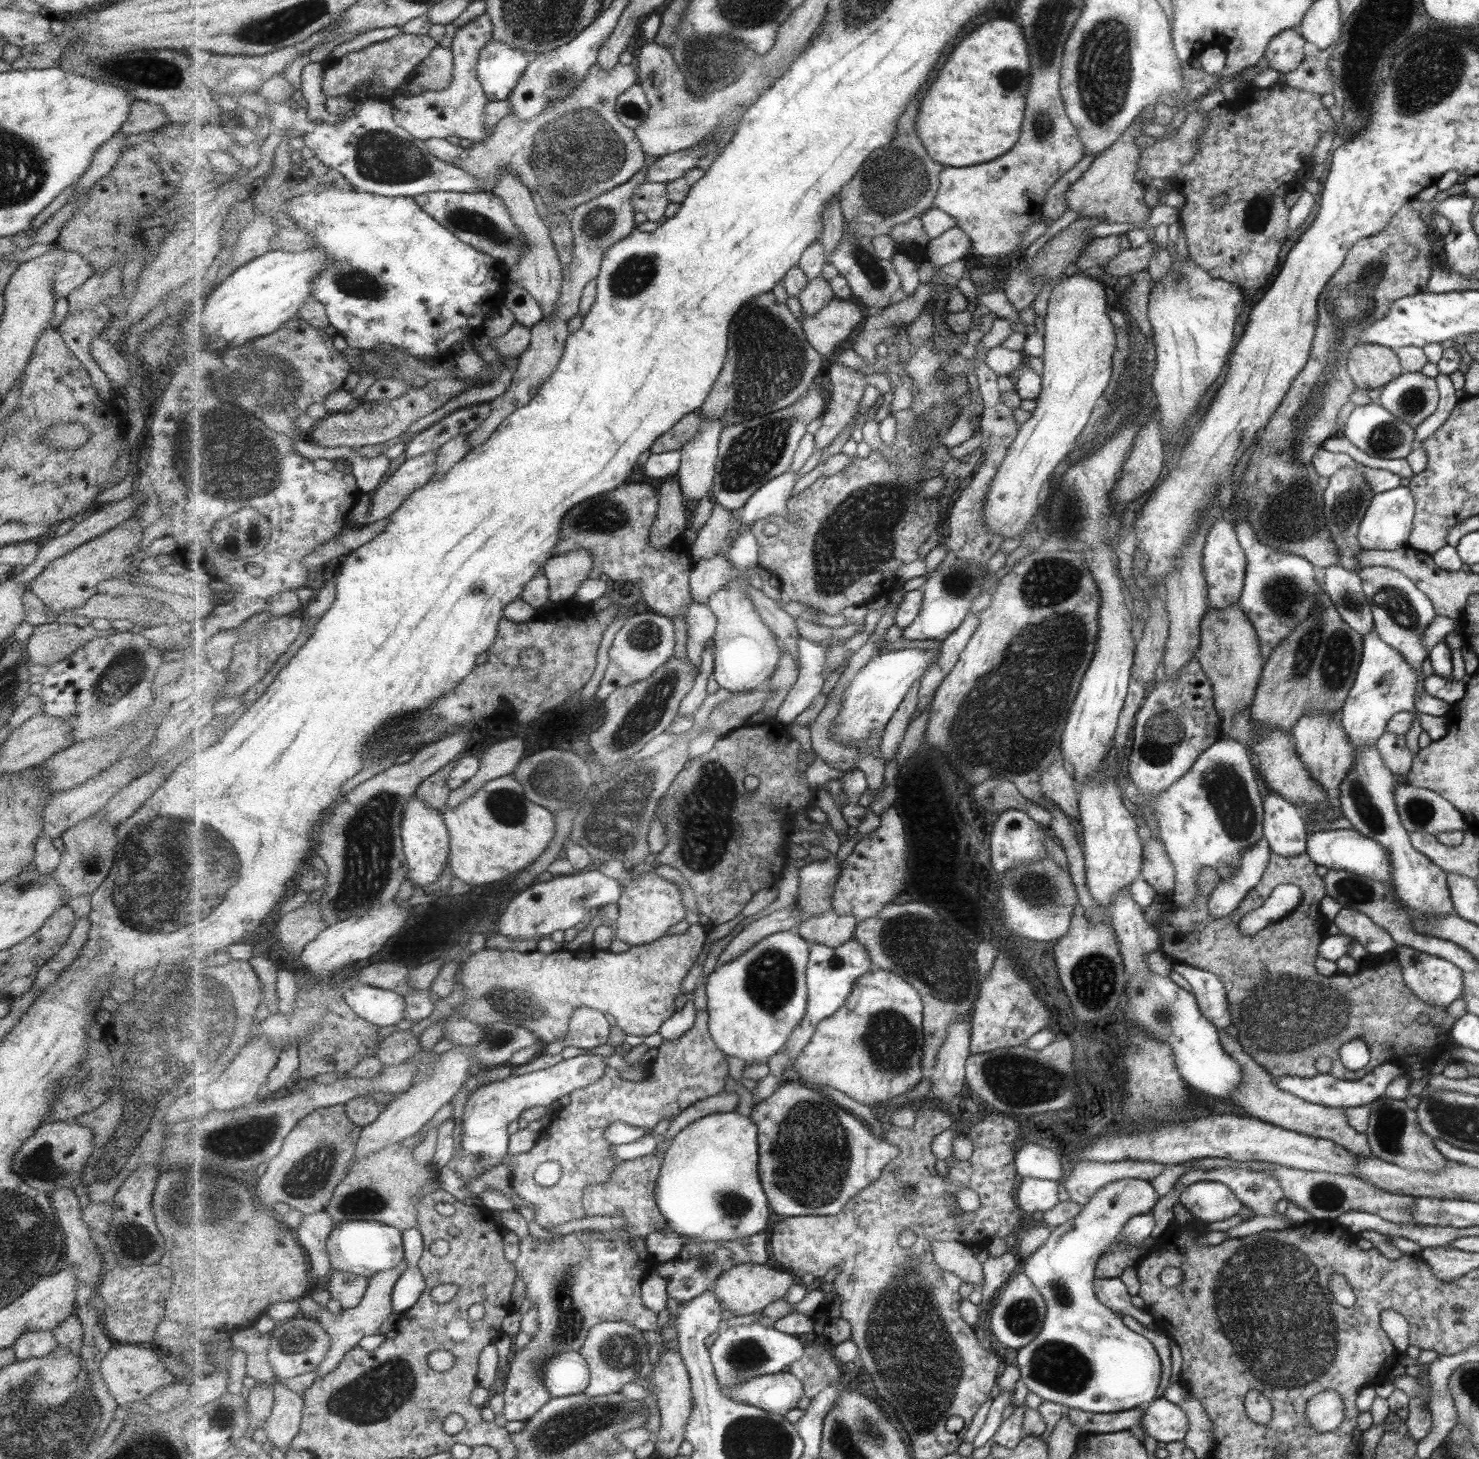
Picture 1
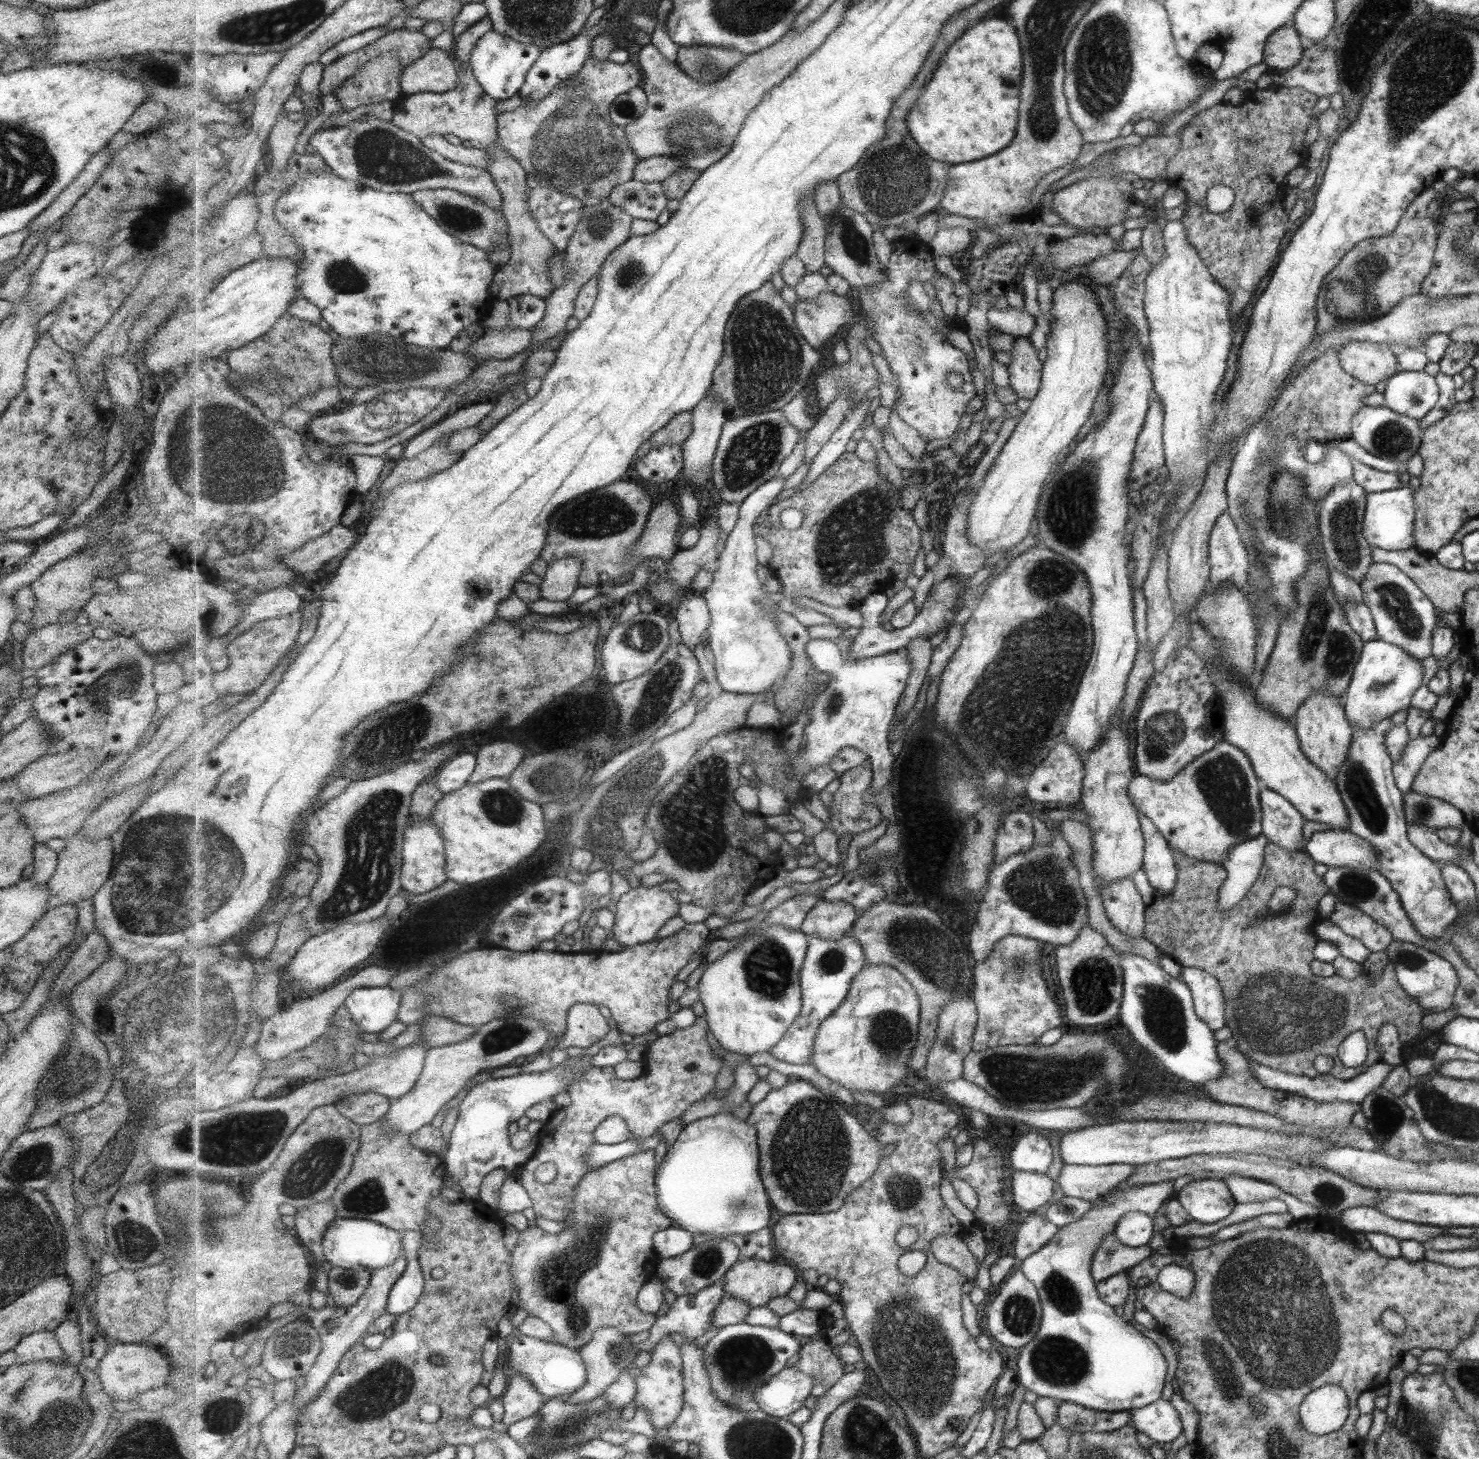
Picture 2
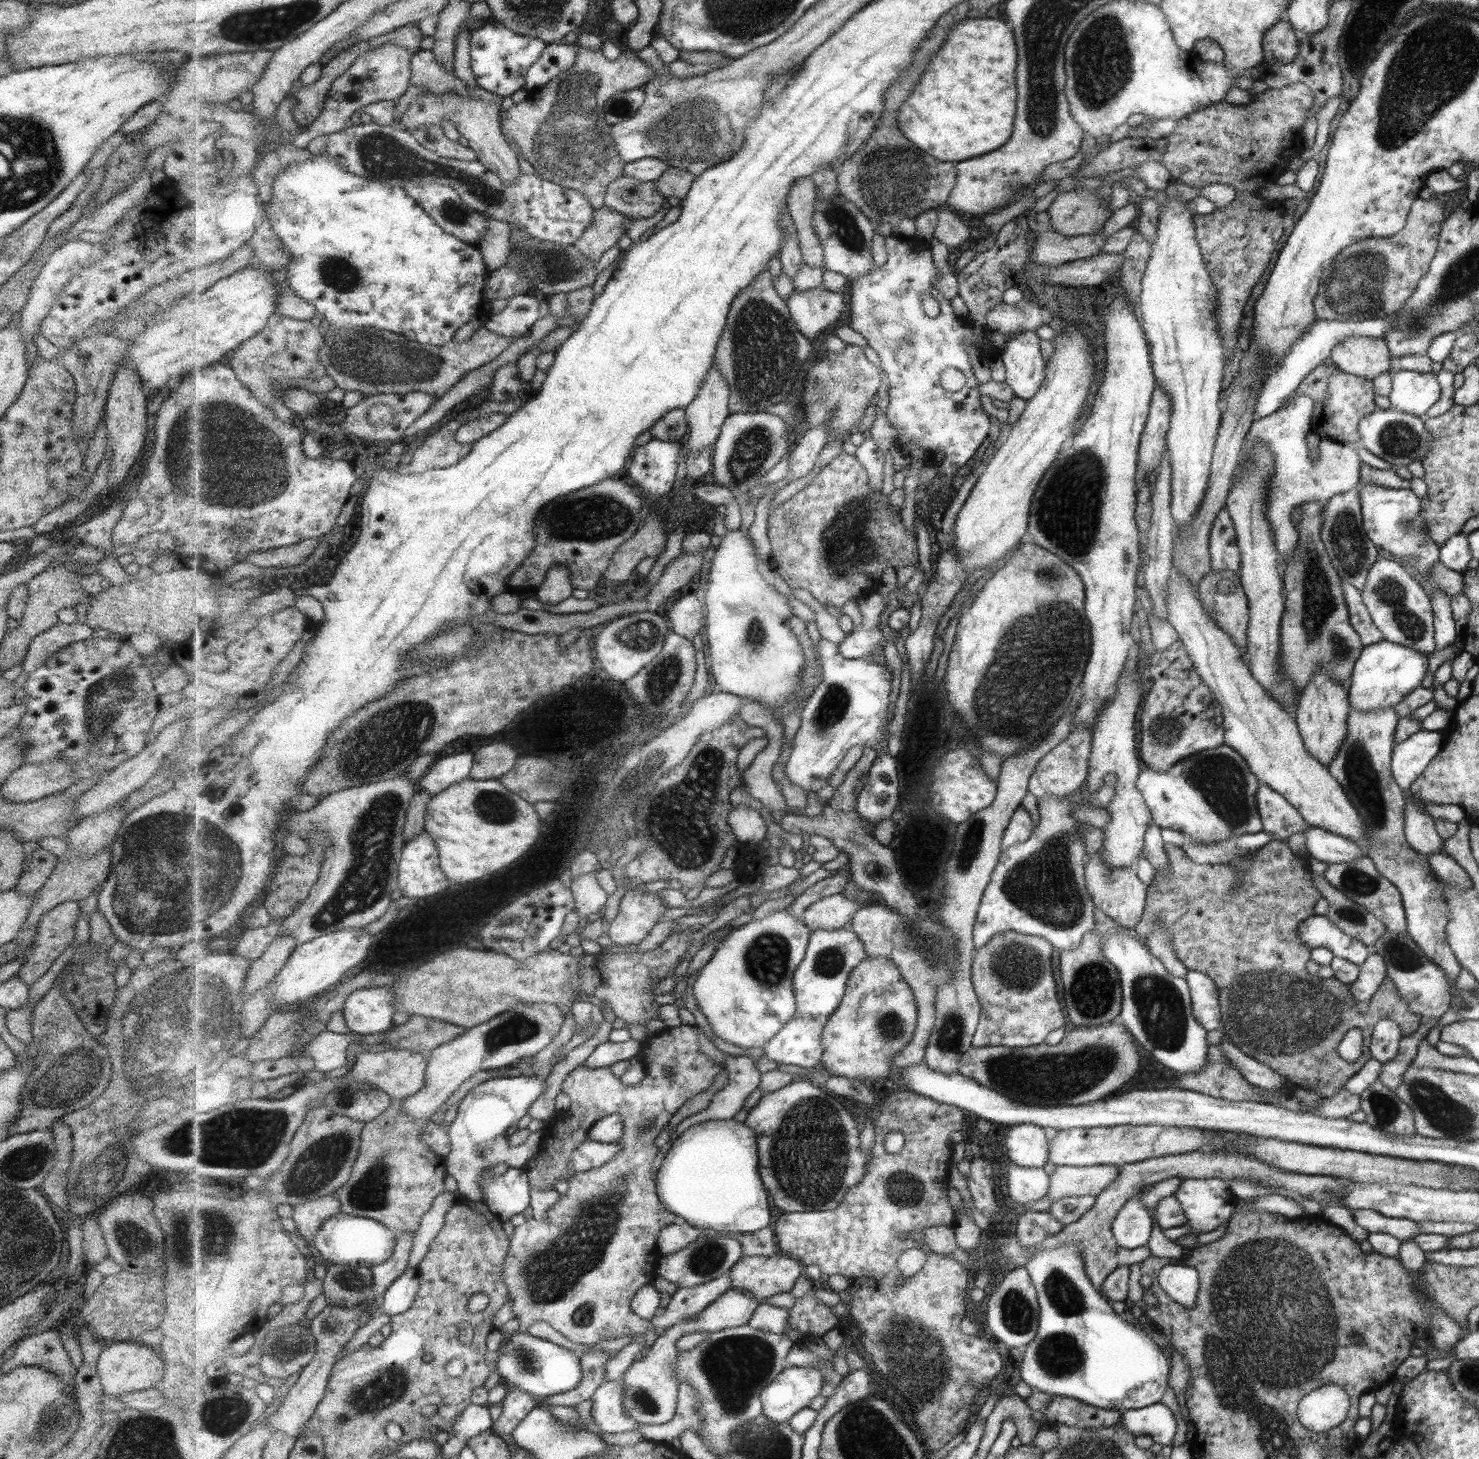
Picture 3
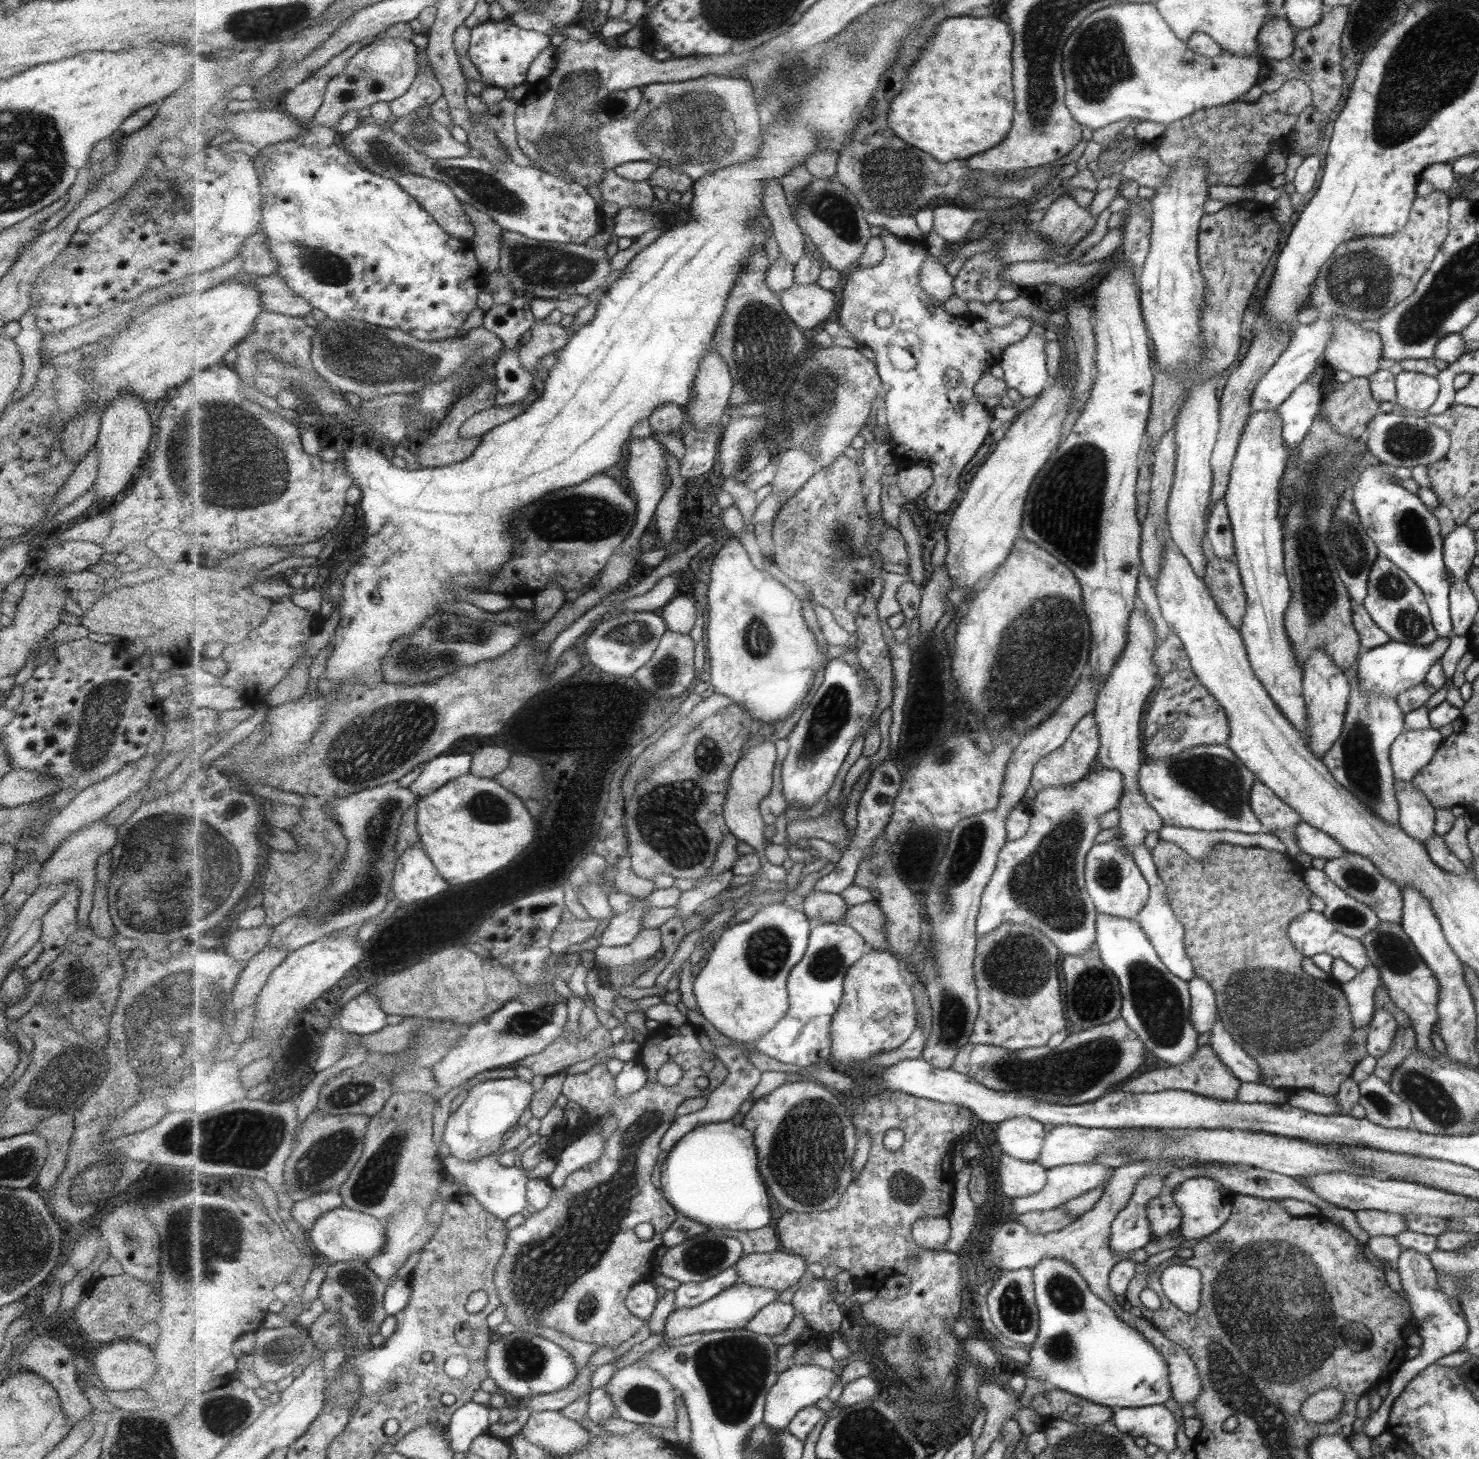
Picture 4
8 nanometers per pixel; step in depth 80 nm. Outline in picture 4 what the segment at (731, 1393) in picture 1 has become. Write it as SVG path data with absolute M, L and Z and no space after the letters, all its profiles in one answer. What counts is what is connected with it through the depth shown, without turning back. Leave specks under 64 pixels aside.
M792 1363L790 1368L782 1372L779 1380L771 1389L770 1395L767 1396L766 1412L764 1414L765 1424L776 1431L787 1429L799 1410L803 1410L808 1406L815 1406L819 1400L831 1395L833 1385L837 1384L836 1380L838 1378L839 1376L835 1372L818 1365Z

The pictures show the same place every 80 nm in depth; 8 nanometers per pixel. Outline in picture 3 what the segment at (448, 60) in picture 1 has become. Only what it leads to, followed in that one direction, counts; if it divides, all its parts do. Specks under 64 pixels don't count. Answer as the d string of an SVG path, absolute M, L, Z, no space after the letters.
M421 50L412 56L411 72L411 85L424 86L436 95L443 95L447 90L456 90L464 97L468 95L468 84L440 65L433 50Z

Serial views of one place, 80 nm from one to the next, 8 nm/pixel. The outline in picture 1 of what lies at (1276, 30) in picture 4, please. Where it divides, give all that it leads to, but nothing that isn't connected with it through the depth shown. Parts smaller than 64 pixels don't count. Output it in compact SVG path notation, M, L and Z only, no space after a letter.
M1293 29L1279 32L1267 43L1264 52L1267 66L1280 73L1295 70L1304 58L1305 43Z

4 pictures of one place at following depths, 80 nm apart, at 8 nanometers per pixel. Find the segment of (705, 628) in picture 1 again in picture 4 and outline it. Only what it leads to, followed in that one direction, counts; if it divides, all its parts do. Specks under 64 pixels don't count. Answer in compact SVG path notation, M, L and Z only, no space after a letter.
M687 594L675 596L674 599L660 611L668 624L669 630L681 634L691 634L697 624L697 603Z

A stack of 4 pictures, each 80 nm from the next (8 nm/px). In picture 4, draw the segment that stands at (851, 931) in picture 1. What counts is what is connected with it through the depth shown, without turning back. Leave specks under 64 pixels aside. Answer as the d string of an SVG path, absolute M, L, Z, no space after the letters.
M813 889L803 899L800 908L814 925L825 925L843 922L850 906L839 894Z

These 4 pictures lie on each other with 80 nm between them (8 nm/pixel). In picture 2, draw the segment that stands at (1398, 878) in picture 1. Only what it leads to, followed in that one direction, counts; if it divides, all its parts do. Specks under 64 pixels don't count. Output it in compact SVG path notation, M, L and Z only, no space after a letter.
M1383 718L1369 730L1355 730L1353 732L1349 754L1339 767L1339 771L1335 773L1337 774L1335 783L1344 804L1346 804L1347 814L1350 814L1350 827L1347 828L1347 831L1352 832L1354 836L1361 837L1377 852L1377 860L1375 860L1377 872L1388 880L1390 887L1398 894L1405 915L1413 924L1413 928L1420 934L1420 937L1433 940L1445 936L1447 927L1455 919L1458 919L1458 908L1451 900L1440 866L1431 861L1429 857L1423 856L1417 848L1410 844L1409 833L1407 832L1409 826L1404 810L1405 796L1394 784L1393 764L1383 746L1384 732L1390 726L1391 720Z

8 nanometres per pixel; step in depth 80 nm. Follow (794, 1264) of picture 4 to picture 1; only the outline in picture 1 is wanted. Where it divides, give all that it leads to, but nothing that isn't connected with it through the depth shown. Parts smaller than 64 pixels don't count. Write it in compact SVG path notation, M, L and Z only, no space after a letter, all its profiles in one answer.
M748 1263L725 1271L713 1285L712 1292L724 1310L730 1310L739 1316L749 1316L762 1312L767 1306L784 1299L787 1290L797 1282L795 1276L779 1269L773 1263L771 1265Z

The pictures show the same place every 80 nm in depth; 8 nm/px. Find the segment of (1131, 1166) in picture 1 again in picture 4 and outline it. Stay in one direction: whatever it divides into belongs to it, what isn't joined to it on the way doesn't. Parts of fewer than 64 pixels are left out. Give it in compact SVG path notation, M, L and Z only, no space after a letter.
M1069 1164L1046 1169L1046 1186L1029 1196L1012 1199L1013 1212L1047 1211L1066 1200L1085 1194L1108 1180L1111 1167L1104 1164Z

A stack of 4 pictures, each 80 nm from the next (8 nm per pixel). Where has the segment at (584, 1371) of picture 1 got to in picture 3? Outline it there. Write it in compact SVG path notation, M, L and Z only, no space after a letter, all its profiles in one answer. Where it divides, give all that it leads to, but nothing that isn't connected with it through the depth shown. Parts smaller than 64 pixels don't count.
M519 1331L514 1336L508 1336L507 1341L501 1348L499 1359L492 1360L496 1365L495 1371L507 1390L519 1387L545 1400L575 1390L582 1383L584 1379L582 1358L571 1349L535 1337L528 1332Z

